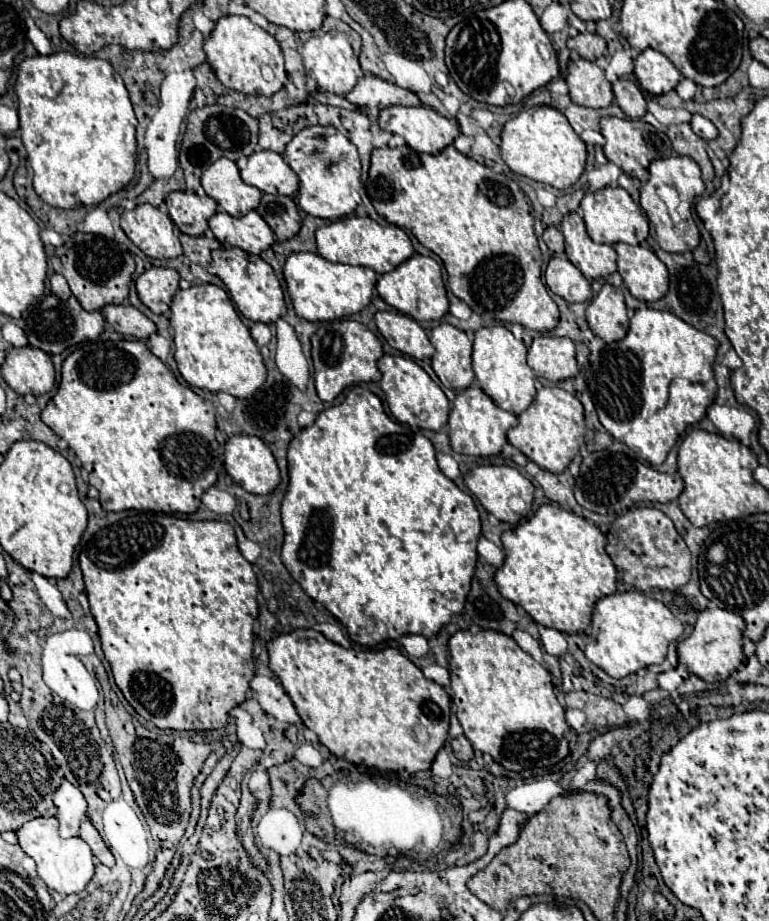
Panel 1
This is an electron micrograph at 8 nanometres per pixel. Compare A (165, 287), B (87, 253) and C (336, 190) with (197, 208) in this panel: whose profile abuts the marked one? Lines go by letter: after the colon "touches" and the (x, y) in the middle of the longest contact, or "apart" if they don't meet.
A: apart
B: apart
C: apart

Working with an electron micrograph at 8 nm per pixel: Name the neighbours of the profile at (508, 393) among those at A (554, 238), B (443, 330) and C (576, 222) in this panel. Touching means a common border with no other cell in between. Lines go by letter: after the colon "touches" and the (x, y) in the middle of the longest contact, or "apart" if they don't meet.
A: apart
B: touches (471, 363)
C: apart

